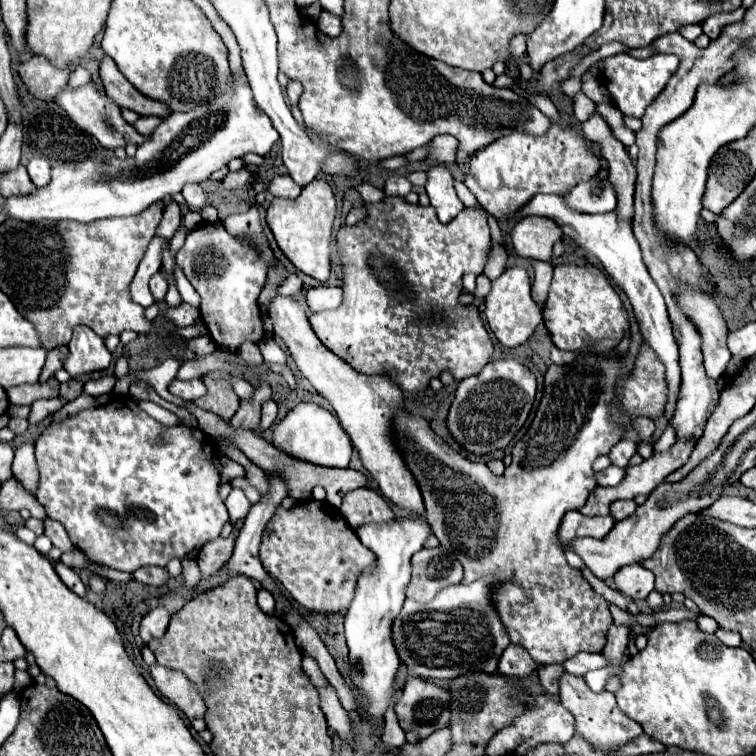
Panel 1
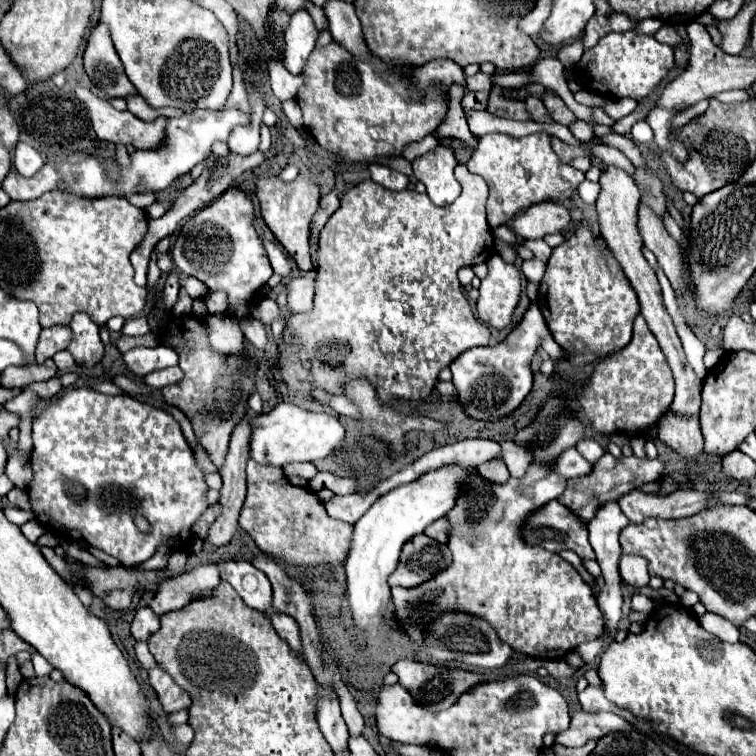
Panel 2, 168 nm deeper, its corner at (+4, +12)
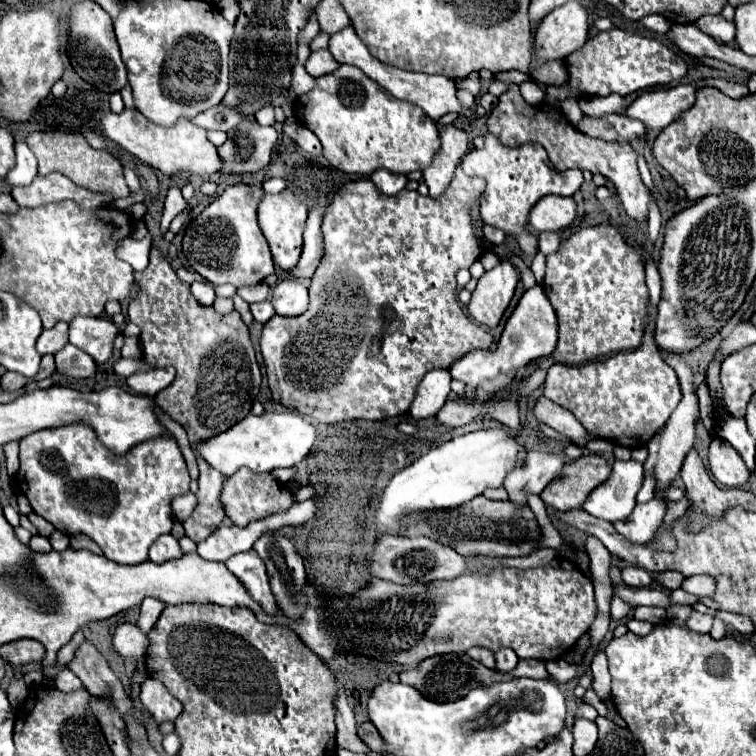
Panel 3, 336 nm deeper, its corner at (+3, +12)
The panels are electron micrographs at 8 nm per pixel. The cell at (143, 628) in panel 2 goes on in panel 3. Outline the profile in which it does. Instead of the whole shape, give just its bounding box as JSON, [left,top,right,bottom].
[113,624,149,662]

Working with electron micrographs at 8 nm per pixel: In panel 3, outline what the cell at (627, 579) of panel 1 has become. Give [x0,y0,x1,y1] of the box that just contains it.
[623,566,651,588]

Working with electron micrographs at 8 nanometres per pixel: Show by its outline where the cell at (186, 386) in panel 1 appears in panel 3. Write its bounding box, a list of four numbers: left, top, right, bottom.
[127,368,175,398]

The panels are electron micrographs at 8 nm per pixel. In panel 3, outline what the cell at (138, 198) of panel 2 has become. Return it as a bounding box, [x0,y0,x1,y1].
[11,174,111,210]

